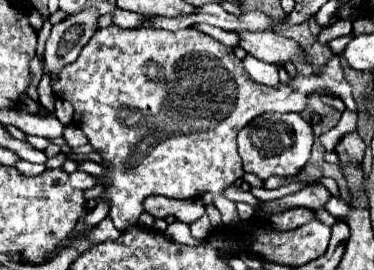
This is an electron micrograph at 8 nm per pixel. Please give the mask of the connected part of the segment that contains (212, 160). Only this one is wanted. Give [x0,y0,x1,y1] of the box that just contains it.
[53,26,357,232]

